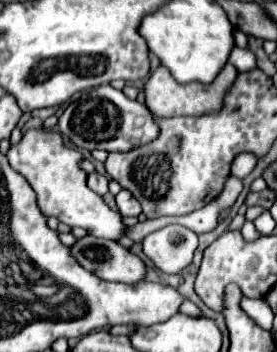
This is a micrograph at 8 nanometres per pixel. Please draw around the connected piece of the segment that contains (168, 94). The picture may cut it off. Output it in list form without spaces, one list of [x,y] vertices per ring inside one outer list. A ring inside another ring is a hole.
[[[227,64],[225,70],[219,74],[219,78],[215,78],[215,82],[211,86],[203,86],[199,82],[191,82],[191,84],[179,84],[175,82],[175,78],[171,76],[171,72],[165,66],[159,66],[147,80],[145,84],[145,104],[149,106],[149,110],[153,112],[153,116],[157,118],[173,118],[173,116],[203,116],[203,114],[215,114],[223,108],[223,100],[225,94],[229,92],[229,88],[235,84],[237,80],[237,68],[233,64]]]

